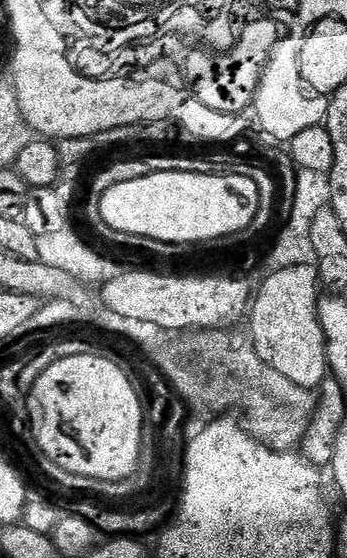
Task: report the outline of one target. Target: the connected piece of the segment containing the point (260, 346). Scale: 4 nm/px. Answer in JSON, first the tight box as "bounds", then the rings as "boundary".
{"bounds":[248,264,324,388],"boundary":[[[303,264],[294,267],[284,268],[283,271],[276,272],[275,275],[270,275],[267,278],[262,278],[260,284],[262,287],[257,287],[256,293],[253,295],[252,301],[248,306],[248,319],[250,318],[250,342],[254,345],[254,354],[267,366],[270,370],[275,370],[279,375],[277,376],[281,381],[290,382],[293,386],[301,386],[303,388],[311,388],[310,386],[317,387],[324,378],[323,359],[320,357],[320,329],[316,317],[316,297],[314,298],[314,284],[316,285],[316,274],[313,269],[309,270],[309,265]]]}

